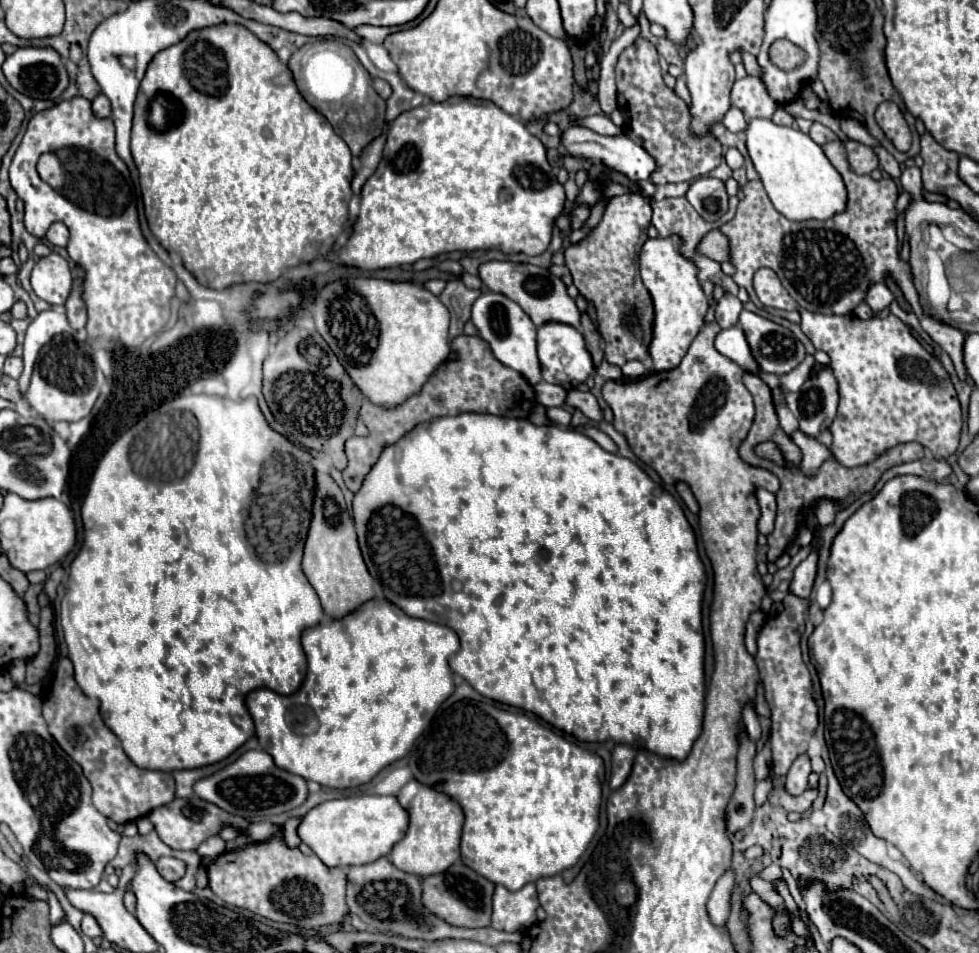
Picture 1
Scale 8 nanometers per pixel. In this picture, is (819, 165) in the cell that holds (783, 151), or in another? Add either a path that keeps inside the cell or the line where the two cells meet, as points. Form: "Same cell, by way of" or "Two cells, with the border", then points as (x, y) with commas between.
Same cell, by way of (801, 157)

